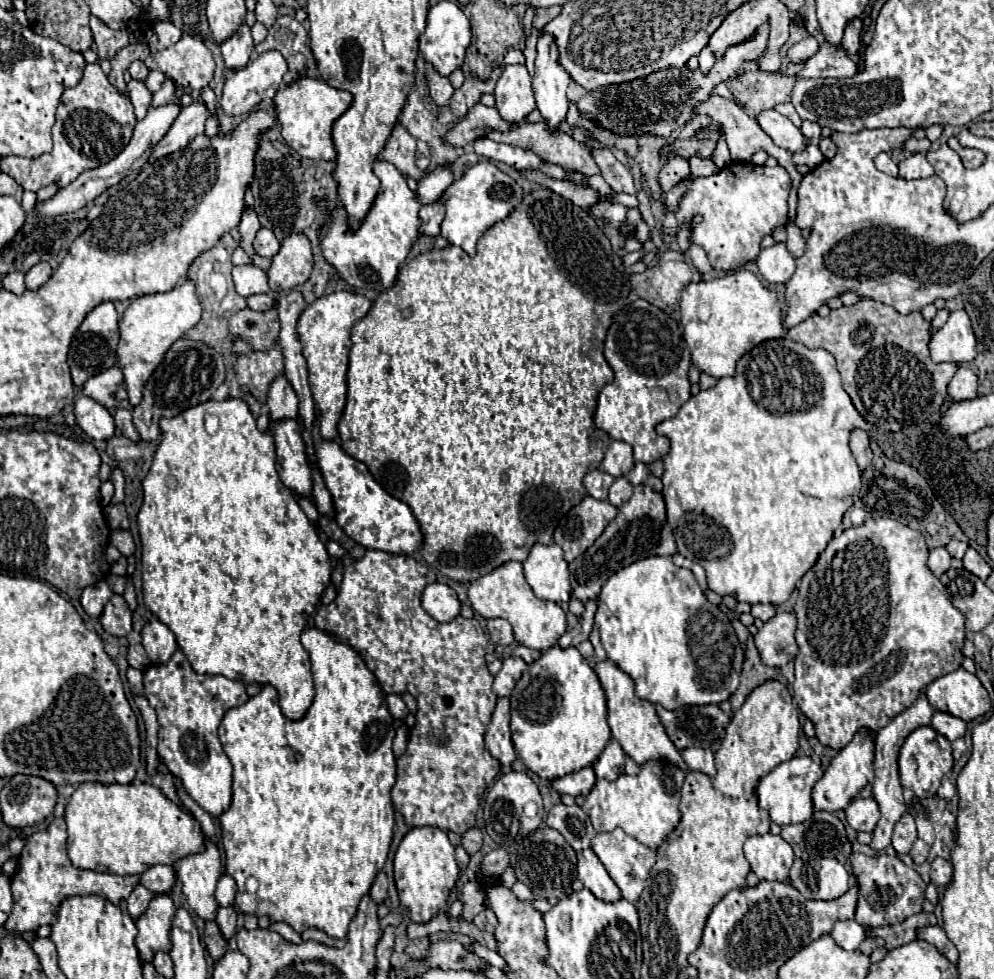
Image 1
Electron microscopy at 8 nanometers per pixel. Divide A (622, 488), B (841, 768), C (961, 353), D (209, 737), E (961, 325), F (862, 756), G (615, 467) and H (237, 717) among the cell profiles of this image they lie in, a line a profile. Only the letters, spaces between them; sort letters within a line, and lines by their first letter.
A
B F
C E
D
G
H

